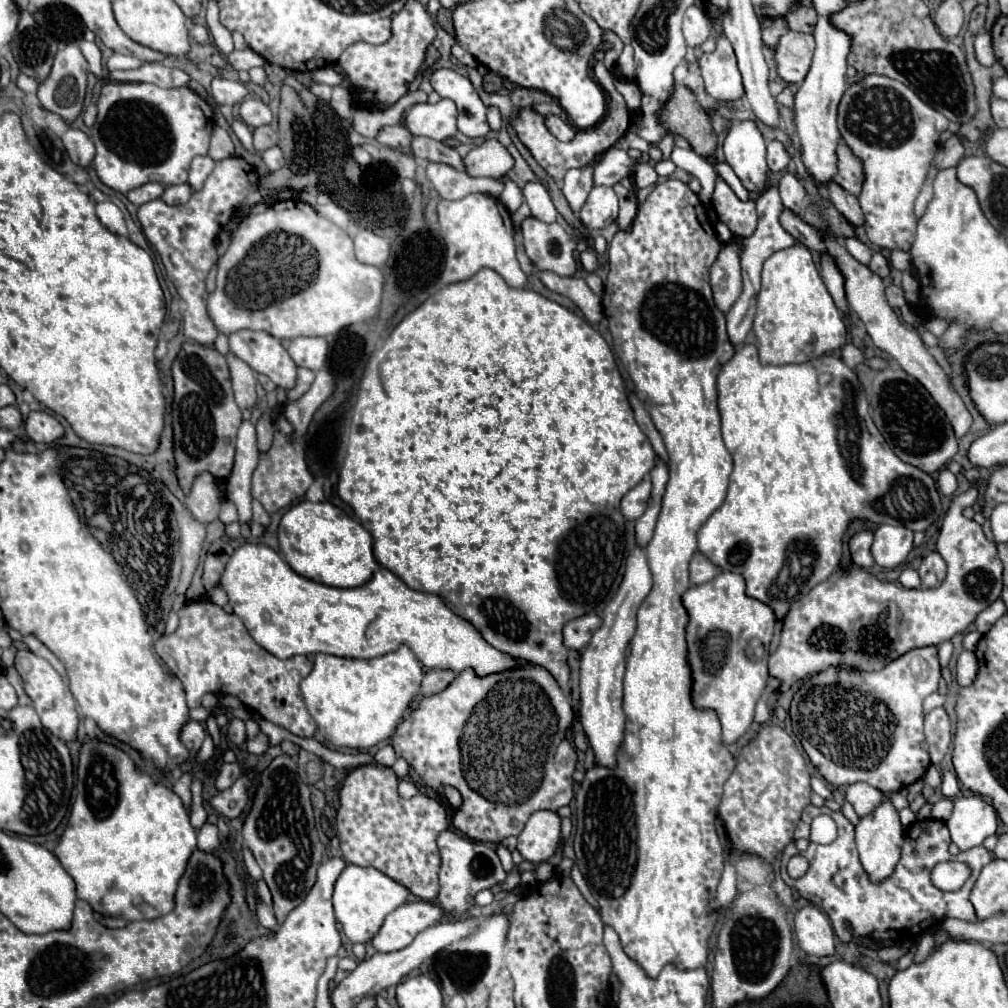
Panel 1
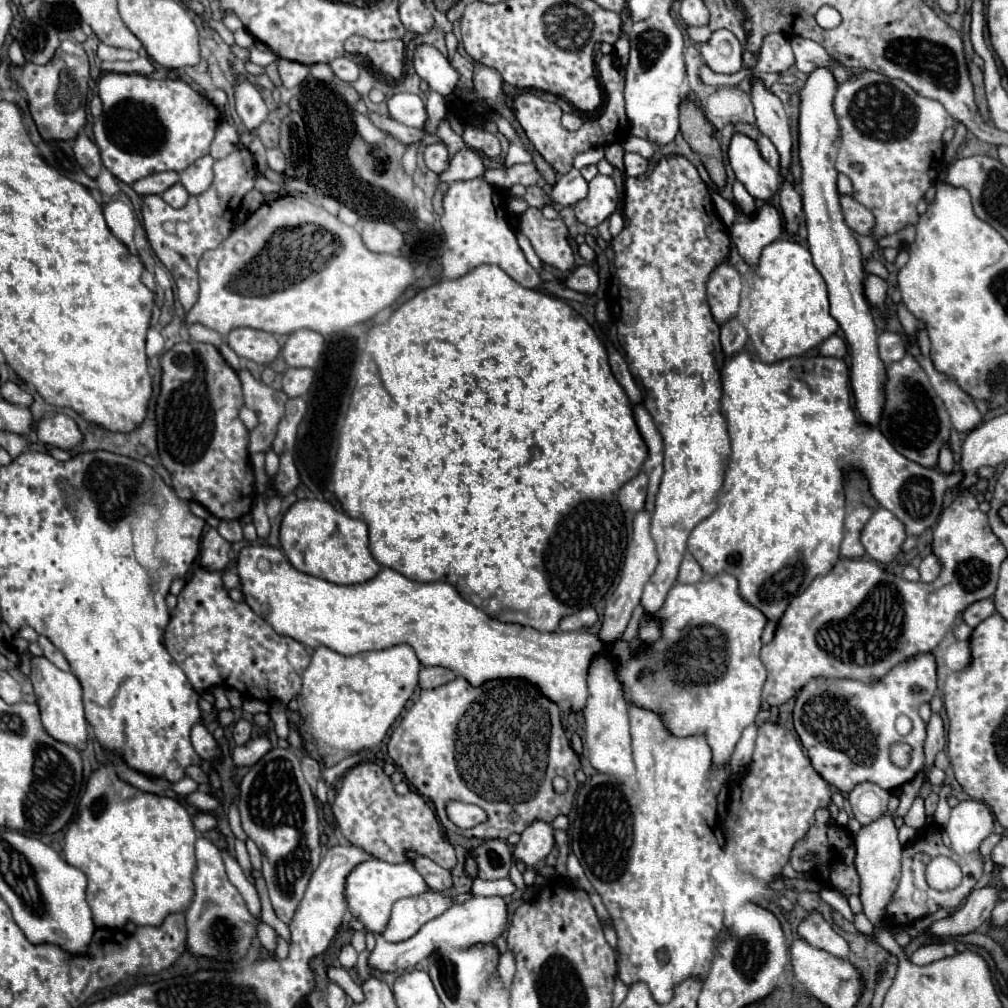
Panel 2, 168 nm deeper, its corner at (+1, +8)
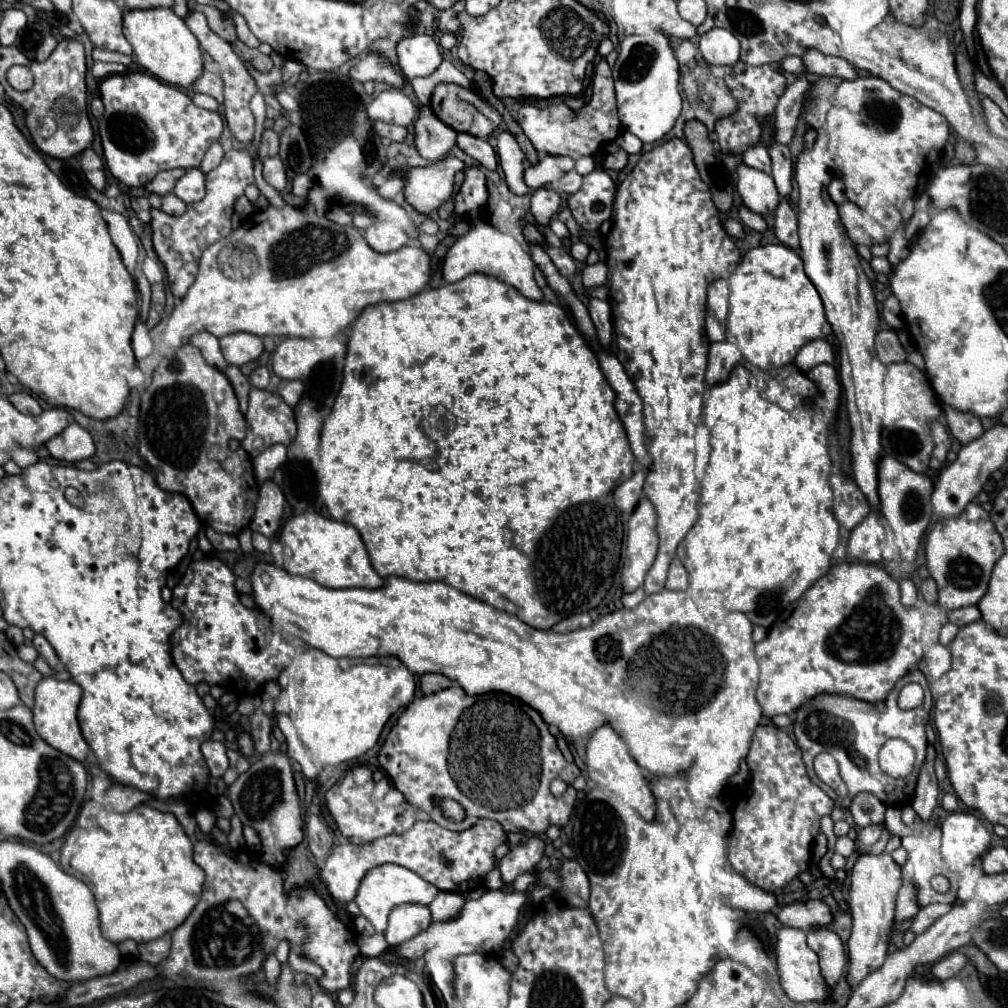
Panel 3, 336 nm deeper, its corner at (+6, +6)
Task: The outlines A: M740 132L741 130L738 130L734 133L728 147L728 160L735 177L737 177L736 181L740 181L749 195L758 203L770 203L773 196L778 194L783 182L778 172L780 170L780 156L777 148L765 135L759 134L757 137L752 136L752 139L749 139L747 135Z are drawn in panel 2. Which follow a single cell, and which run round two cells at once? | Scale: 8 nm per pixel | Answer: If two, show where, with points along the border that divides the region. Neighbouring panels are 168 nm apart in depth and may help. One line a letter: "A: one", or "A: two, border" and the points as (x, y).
A: two, border (755, 137), (758, 152), (777, 170)

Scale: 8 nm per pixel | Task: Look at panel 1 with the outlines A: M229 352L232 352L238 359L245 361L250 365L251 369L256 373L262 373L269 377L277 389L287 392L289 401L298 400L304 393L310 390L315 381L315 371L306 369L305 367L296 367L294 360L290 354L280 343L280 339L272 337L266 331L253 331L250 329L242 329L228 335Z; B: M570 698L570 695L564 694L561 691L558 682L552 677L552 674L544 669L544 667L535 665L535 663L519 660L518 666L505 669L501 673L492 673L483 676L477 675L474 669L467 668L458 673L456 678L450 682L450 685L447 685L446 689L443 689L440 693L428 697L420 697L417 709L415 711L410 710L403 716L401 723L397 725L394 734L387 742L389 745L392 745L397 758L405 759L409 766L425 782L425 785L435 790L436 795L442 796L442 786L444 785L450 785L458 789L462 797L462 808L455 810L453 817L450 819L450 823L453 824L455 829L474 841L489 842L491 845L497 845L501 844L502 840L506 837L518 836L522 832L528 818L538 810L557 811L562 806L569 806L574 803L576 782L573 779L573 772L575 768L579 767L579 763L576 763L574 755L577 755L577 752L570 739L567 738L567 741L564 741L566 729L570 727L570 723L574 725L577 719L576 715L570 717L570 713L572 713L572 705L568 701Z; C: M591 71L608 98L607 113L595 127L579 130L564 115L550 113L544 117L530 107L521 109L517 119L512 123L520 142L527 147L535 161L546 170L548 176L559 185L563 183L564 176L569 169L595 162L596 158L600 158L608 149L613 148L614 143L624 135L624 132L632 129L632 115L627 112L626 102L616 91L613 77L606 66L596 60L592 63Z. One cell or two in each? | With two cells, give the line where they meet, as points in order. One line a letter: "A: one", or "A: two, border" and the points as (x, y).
A: two, border (297, 368), (295, 387), (286, 391)
B: one
C: two, border (545, 117), (545, 126), (559, 140), (570, 140), (576, 129)

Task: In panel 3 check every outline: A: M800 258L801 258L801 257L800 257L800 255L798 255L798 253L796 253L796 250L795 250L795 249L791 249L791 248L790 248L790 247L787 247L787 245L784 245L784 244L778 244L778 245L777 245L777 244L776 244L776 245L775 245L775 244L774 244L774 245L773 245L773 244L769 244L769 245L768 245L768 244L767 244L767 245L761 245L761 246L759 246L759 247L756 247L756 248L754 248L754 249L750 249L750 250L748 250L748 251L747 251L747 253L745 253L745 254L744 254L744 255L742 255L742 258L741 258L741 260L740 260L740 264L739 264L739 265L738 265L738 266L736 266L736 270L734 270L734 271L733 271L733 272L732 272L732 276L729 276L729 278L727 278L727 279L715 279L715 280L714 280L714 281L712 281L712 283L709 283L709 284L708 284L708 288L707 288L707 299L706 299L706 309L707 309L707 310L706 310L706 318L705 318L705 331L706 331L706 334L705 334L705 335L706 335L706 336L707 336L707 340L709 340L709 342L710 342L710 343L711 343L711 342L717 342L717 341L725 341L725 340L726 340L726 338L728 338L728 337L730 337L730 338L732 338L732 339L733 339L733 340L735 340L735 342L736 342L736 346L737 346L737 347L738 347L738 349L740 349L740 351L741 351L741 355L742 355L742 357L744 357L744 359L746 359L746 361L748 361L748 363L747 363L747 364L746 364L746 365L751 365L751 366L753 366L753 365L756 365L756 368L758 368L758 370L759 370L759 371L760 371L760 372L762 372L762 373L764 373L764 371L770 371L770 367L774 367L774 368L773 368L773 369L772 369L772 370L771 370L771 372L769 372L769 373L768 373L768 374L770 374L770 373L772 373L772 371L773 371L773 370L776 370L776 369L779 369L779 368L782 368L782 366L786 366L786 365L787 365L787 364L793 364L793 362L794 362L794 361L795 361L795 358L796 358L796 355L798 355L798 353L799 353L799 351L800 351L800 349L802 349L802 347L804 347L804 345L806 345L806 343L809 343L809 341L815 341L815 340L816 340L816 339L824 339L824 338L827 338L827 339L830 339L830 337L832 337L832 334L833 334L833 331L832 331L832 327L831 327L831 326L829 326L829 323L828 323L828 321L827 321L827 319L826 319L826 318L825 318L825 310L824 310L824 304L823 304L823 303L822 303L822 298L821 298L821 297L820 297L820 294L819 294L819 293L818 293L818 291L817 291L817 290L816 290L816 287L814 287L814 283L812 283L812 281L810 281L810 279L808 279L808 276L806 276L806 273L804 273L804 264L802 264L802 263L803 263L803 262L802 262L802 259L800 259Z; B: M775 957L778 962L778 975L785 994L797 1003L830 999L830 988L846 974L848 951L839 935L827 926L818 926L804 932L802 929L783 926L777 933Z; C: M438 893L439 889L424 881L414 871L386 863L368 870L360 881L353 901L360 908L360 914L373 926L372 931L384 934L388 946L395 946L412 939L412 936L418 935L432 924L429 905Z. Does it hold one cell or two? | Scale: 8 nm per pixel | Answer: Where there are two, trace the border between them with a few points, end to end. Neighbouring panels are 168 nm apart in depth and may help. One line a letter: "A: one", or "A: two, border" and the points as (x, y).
A: two, border (726, 279), (728, 309), (725, 319), (725, 330), (728, 336)
B: two, border (807, 932), (806, 944), (818, 957), (821, 975), (829, 988)
C: two, border (428, 906), (419, 902), (397, 904), (388, 913), (384, 933)

